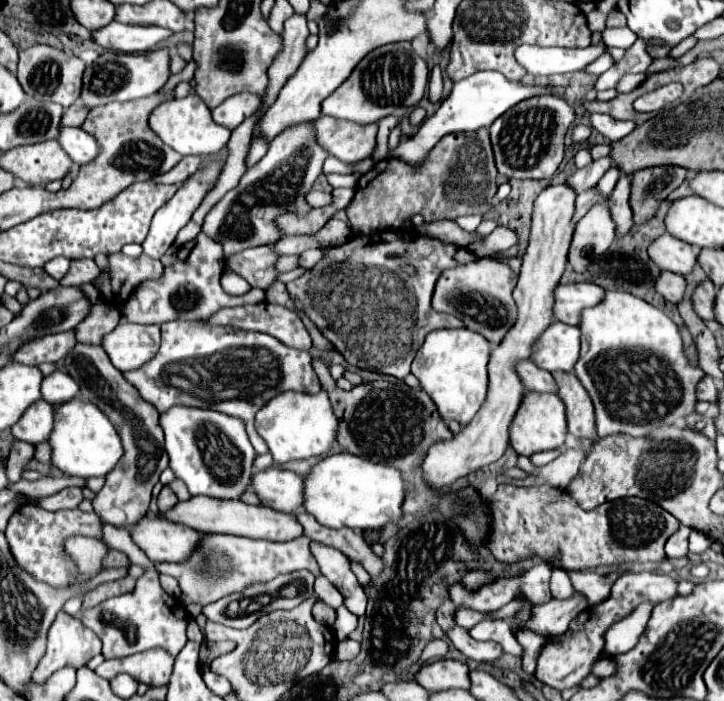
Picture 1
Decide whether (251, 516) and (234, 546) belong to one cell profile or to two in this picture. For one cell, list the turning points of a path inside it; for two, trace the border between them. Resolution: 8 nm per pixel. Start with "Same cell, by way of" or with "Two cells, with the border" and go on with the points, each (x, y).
Two cells, with the border (202, 534), (231, 534), (241, 537), (248, 537), (256, 540), (262, 539), (274, 542), (292, 541), (297, 537), (303, 536), (304, 534)

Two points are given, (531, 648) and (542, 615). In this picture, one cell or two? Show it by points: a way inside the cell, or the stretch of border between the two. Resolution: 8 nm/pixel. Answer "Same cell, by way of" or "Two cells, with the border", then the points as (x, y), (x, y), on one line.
Two cells, with the border (520, 627), (523, 630), (533, 631), (547, 638)

